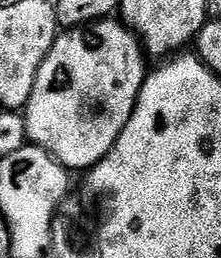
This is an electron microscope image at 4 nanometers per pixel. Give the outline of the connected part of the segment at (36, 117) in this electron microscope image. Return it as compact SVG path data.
M103 19L74 29L62 29L40 63L34 90L24 110L29 144L39 145L43 153L56 158L67 170L84 171L92 167L116 143L128 123L146 81L146 61L148 57L137 33L121 20Z

